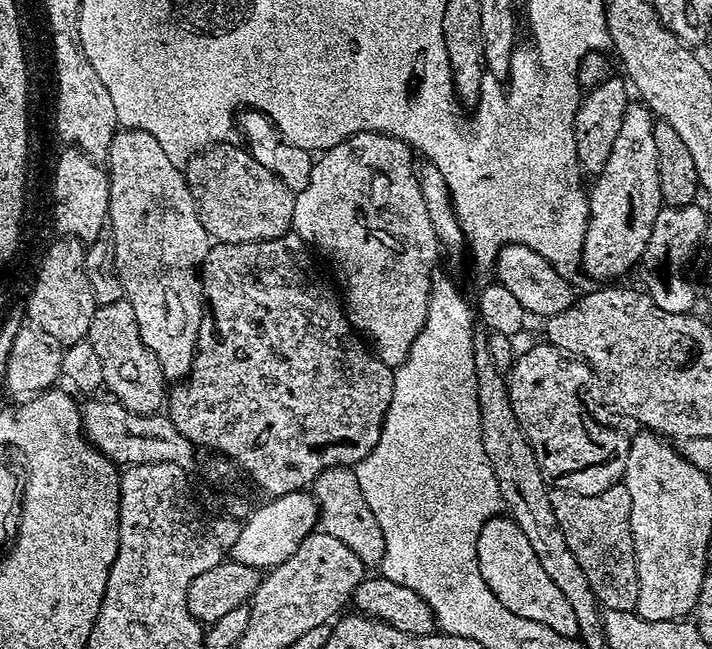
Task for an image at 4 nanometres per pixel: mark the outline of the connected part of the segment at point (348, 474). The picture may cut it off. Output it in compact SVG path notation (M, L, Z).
M348 466L322 470L314 481L314 495L316 503L320 505L318 524L323 532L338 538L338 542L346 542L346 546L350 546L350 550L362 558L365 569L379 569L386 554L386 538L382 535L382 526L378 526L378 518L374 518L374 510L370 510L362 494L362 486L358 486L355 471Z

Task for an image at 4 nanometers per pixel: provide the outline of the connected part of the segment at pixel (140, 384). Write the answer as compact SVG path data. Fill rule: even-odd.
M125 298L113 300L97 307L94 320L90 324L87 339L90 340L98 358L101 359L104 385L120 405L134 414L151 416L159 413L166 404L164 371L157 355L141 338L140 326L134 308Z

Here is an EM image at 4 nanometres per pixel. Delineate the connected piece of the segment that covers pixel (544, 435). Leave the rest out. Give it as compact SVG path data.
M541 342L515 357L506 379L514 418L518 418L548 485L589 496L623 481L633 433L615 407L588 397L588 387L598 380L589 364Z

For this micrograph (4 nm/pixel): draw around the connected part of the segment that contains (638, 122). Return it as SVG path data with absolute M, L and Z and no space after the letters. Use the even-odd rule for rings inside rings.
M640 102L629 103L626 114L622 114L622 126L618 129L618 138L614 138L614 146L610 146L610 158L606 158L606 166L602 166L599 176L591 181L590 191L587 193L588 201L588 229L584 231L584 248L580 251L580 263L583 275L589 276L592 282L616 282L619 276L624 276L628 271L635 269L640 263L642 254L646 250L646 242L650 242L650 230L654 230L654 218L658 218L662 207L660 198L660 183L658 182L658 152L654 147L654 130L652 129L654 117L651 112Z

